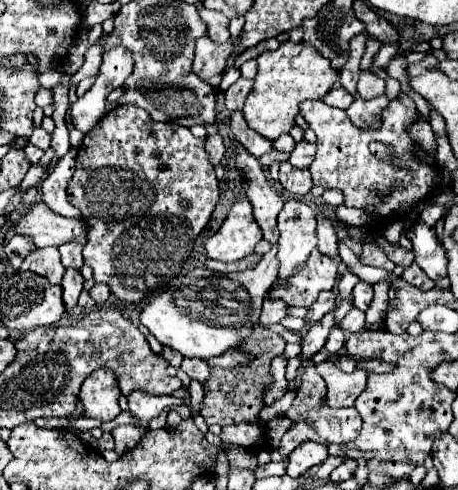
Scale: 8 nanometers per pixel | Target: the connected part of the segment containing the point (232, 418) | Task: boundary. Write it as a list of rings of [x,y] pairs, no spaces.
[[[255,325],[253,331],[249,333],[249,337],[239,347],[239,351],[249,355],[247,365],[235,367],[233,371],[211,367],[207,383],[205,381],[201,383],[203,391],[205,391],[205,397],[203,397],[199,413],[205,419],[205,423],[207,425],[219,423],[221,427],[225,427],[225,425],[231,425],[231,423],[245,423],[245,421],[253,423],[253,421],[257,421],[259,411],[265,405],[263,403],[263,387],[271,381],[269,363],[275,355],[283,353],[283,347],[285,347],[285,341],[277,333],[271,333],[271,331]]]

